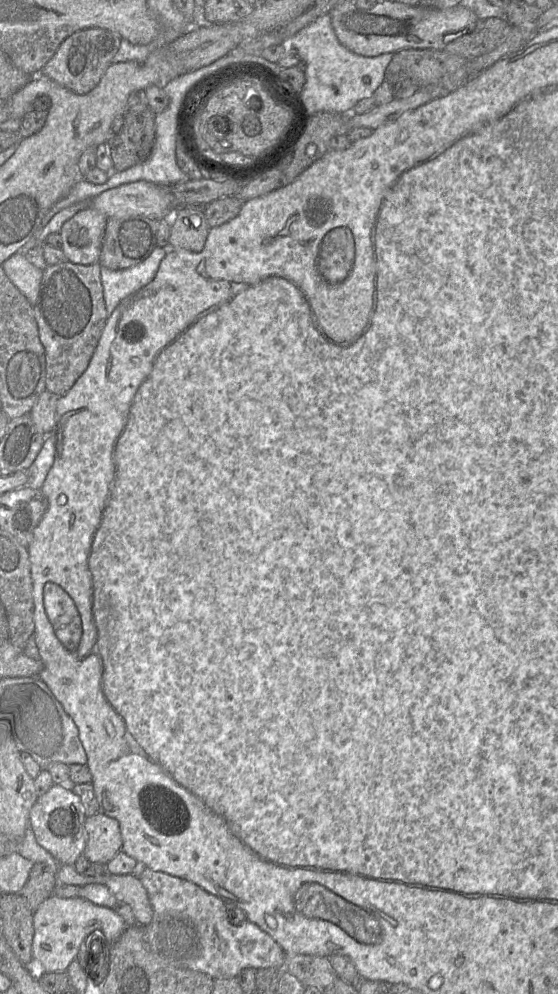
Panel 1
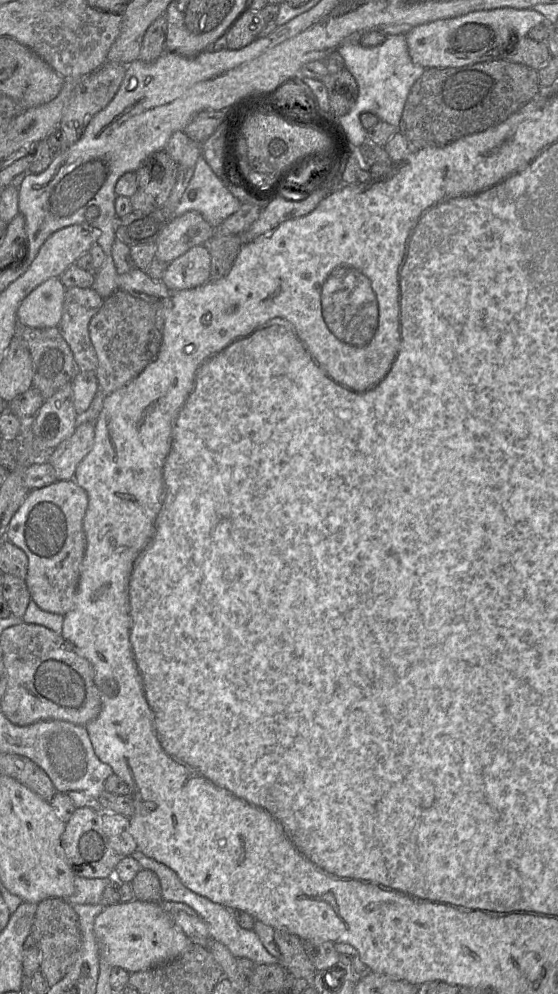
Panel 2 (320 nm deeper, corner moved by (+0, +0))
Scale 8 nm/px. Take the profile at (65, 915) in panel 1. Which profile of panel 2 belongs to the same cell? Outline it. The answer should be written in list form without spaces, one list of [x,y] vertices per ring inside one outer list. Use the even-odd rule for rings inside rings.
[[[135,900],[104,906],[95,918],[94,934],[99,948],[99,960],[112,968],[122,968],[130,973],[174,960],[193,944],[159,902]]]

